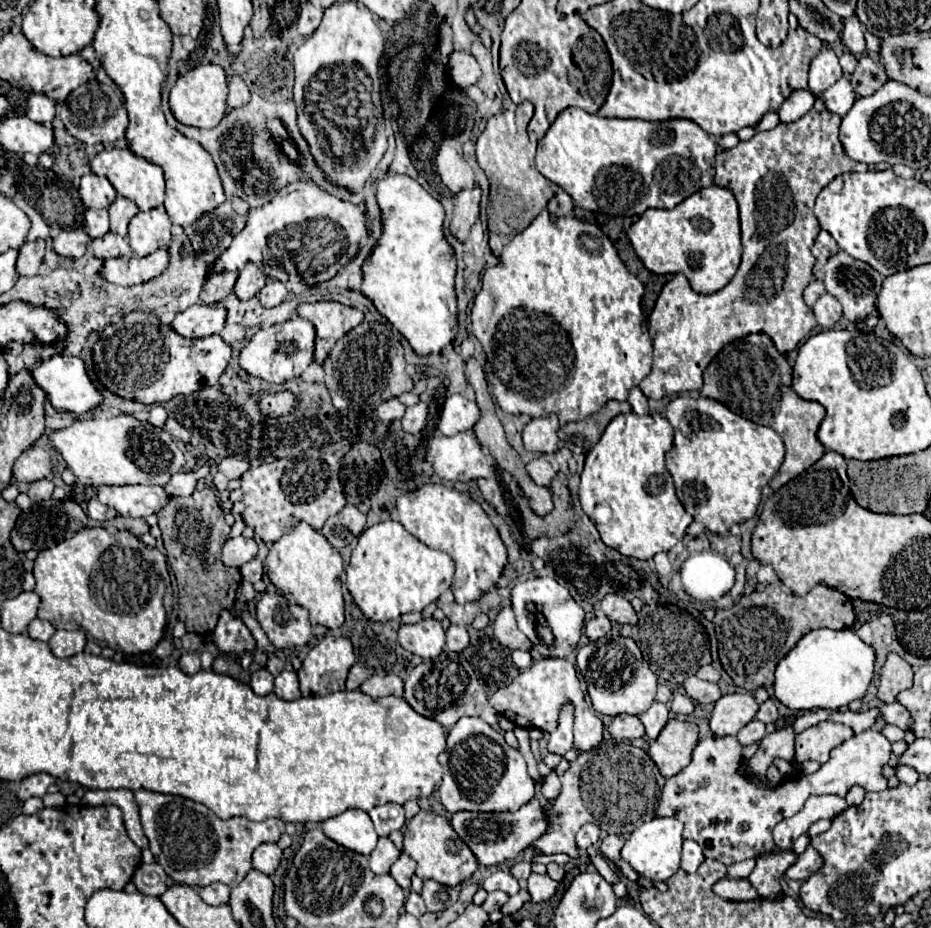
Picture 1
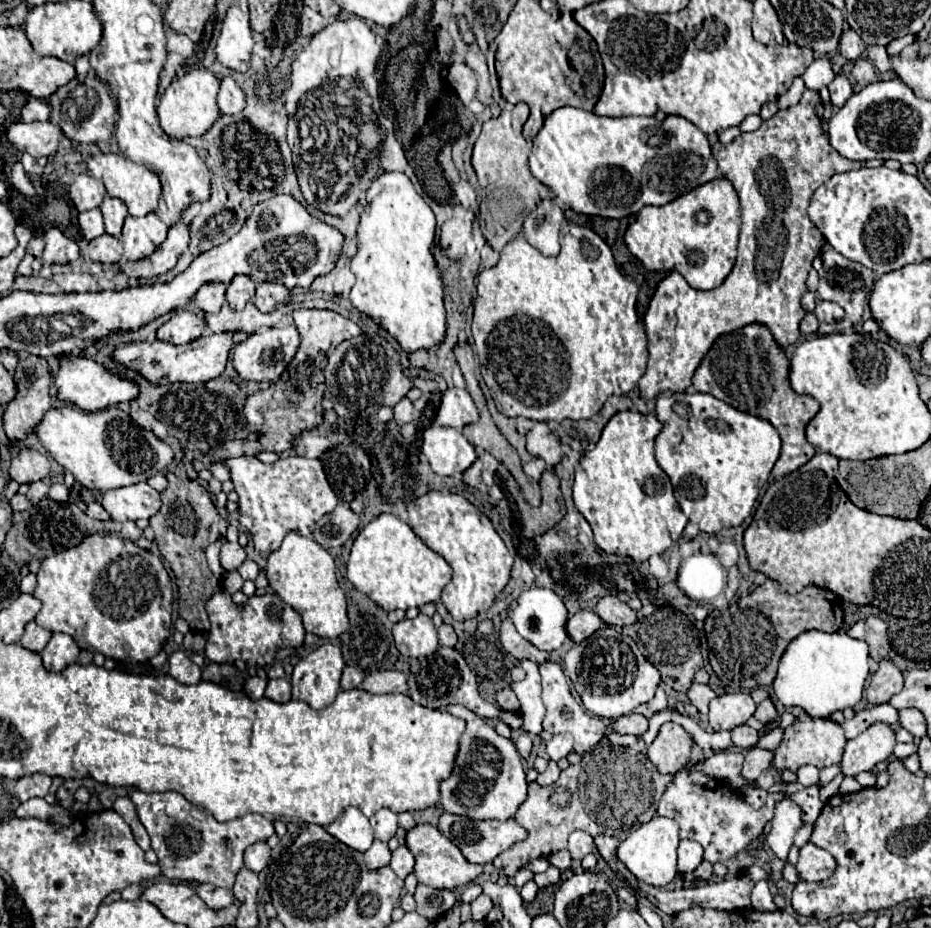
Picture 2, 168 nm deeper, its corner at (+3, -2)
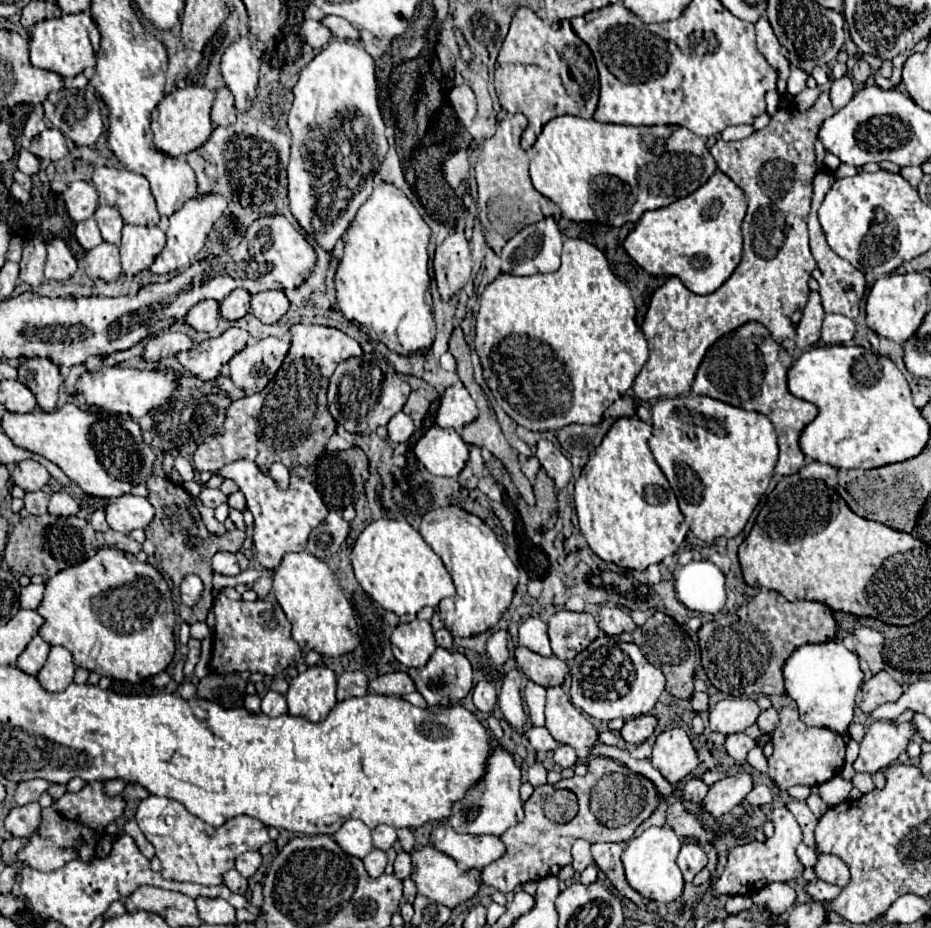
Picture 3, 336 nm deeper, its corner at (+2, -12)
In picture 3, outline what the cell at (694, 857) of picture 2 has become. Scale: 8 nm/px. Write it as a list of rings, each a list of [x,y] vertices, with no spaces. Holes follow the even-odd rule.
[[[684,843],[680,853],[678,853],[678,859],[676,859],[676,865],[680,867],[680,871],[684,873],[684,879],[686,881],[692,881],[692,877],[706,867],[706,853],[700,845],[696,843]]]

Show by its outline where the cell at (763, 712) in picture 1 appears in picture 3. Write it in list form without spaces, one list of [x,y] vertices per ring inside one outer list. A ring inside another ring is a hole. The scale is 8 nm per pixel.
[[[774,707],[762,711],[758,721],[756,721],[756,725],[760,727],[762,733],[772,733],[776,729],[776,725],[778,725],[778,711]]]

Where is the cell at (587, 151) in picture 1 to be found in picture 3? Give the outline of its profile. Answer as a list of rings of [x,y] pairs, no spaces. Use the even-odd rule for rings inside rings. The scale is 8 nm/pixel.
[[[562,115],[548,121],[530,149],[530,177],[536,191],[554,201],[562,215],[572,221],[596,221],[612,227],[636,223],[644,211],[666,207],[704,185],[716,171],[716,161],[706,143],[692,131],[678,125],[662,127],[634,127],[598,123],[596,119],[582,119]]]

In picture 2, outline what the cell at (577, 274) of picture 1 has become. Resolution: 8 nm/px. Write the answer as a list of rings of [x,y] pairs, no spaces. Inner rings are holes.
[[[565,223],[561,227],[561,251],[557,257],[545,257],[539,253],[533,245],[523,235],[517,235],[513,241],[509,241],[499,257],[499,263],[491,269],[485,269],[477,277],[477,299],[475,299],[475,313],[471,321],[471,333],[475,339],[479,363],[481,363],[481,375],[485,379],[485,385],[489,387],[489,393],[505,417],[527,417],[533,421],[557,421],[561,423],[563,419],[579,421],[579,419],[591,419],[597,415],[605,403],[607,397],[611,395],[627,395],[633,391],[643,377],[647,369],[647,337],[645,337],[645,327],[643,321],[637,317],[635,301],[637,301],[637,285],[627,281],[621,271],[615,265],[613,253],[609,245],[589,227],[579,227],[575,223]]]

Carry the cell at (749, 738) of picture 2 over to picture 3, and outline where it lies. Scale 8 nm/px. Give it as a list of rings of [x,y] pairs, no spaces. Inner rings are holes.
[[[734,733],[734,735],[728,735],[726,743],[724,743],[728,755],[732,759],[736,759],[740,765],[746,765],[746,757],[748,757],[748,751],[756,747],[754,739],[750,739],[748,735],[744,733]]]

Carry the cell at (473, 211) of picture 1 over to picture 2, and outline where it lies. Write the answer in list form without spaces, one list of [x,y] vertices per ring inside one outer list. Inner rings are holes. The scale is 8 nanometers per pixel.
[[[461,205],[453,207],[453,217],[441,227],[441,249],[449,259],[461,259],[465,255],[465,243],[471,237],[475,213]]]

